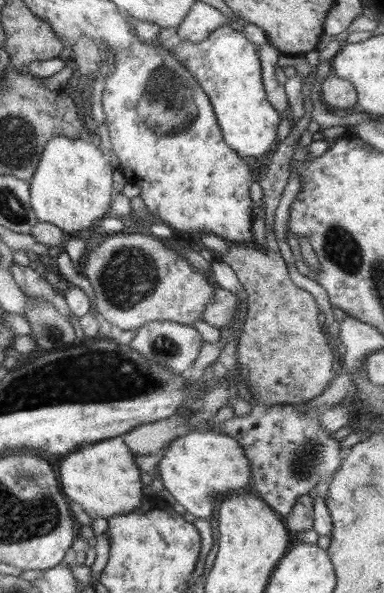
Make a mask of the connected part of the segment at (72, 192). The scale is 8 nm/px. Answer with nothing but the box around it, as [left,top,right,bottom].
[29,135,113,237]

